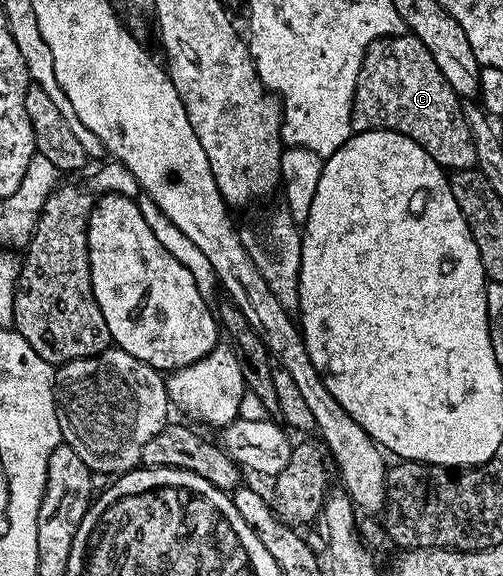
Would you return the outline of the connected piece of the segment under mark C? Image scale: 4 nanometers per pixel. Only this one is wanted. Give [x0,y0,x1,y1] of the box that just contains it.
[352,31,475,171]

